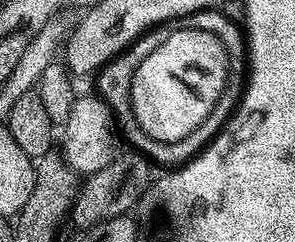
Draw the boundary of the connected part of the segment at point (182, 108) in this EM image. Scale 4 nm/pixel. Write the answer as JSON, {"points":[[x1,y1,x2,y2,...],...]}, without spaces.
{"points":[[188,28,171,30,160,49,152,49,152,53,148,53,144,61,140,61,140,65,130,76,130,109,138,128,156,141,180,141,191,135,223,96,227,87,225,60,226,51,223,50,221,41,212,33]]}

